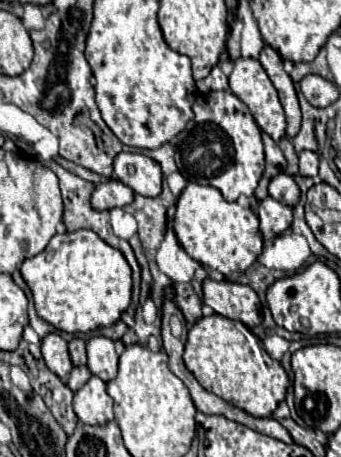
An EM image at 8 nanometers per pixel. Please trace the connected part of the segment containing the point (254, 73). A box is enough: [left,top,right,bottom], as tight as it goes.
[229,57,287,143]

